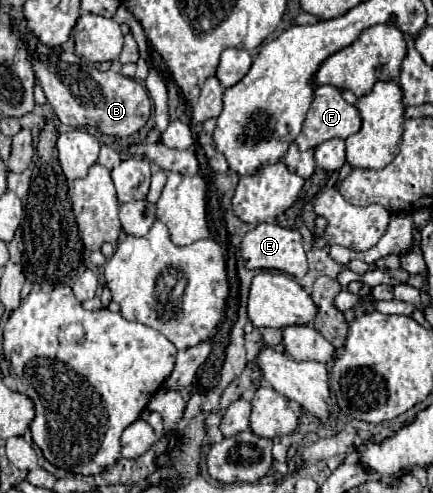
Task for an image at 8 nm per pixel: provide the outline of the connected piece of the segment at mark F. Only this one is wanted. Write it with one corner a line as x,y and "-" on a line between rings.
318,86
296,144
300,150
316,148
330,138
348,138
356,134
360,124
362,118
358,108
348,104
336,86

